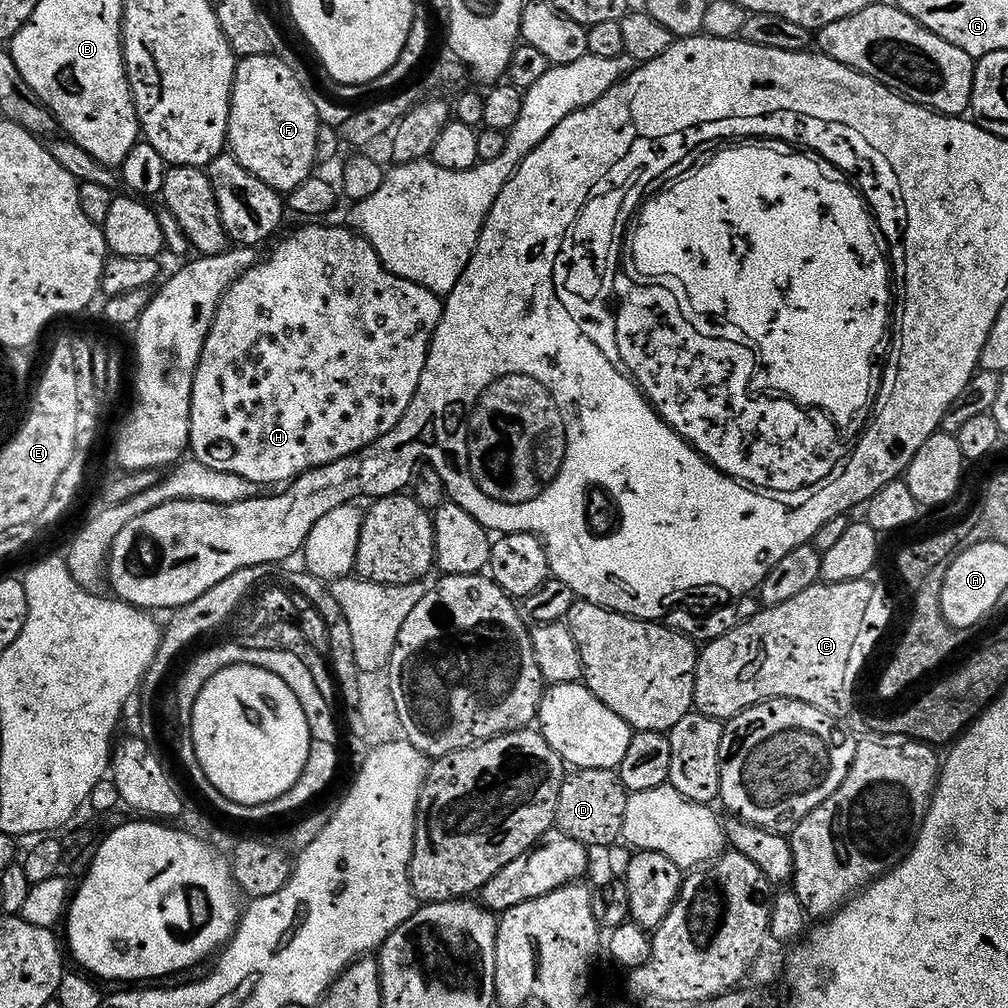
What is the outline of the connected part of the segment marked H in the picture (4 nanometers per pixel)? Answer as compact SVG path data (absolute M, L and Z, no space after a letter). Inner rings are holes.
M312 222L309 228L300 228L297 232L292 232L272 253L269 254L268 260L261 259L252 267L249 272L244 272L228 289L224 292L222 302L216 311L214 322L210 326L208 336L204 340L202 346L202 354L198 362L198 370L196 377L192 383L192 409L190 410L190 445L191 455L198 462L202 462L202 466L210 466L210 470L226 470L226 474L238 474L238 478L246 478L250 482L254 482L258 486L264 484L280 484L287 485L304 472L309 472L311 468L321 468L335 460L341 460L347 456L353 456L356 452L368 448L378 438L382 438L390 430L394 430L394 426L398 426L398 422L402 418L402 414L406 414L406 410L410 406L410 402L414 402L414 394L418 390L418 382L422 378L422 370L426 370L426 358L428 357L428 345L432 343L432 335L436 333L436 327L440 321L440 315L444 312L444 305L441 297L435 292L426 290L422 286L418 286L409 280L403 280L394 275L393 272L387 272L384 264L378 258L378 254L372 248L370 241L365 240L363 236L357 234L351 227L345 228L323 228L323 223Z

